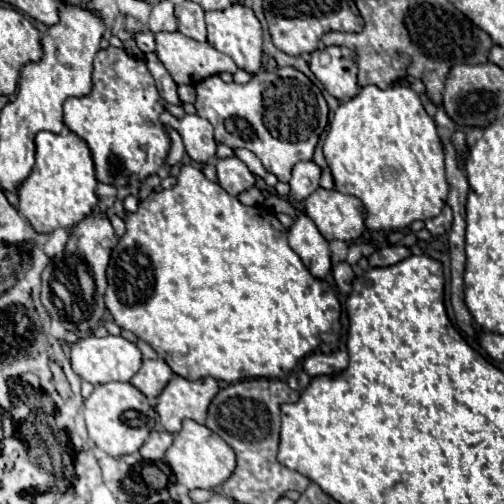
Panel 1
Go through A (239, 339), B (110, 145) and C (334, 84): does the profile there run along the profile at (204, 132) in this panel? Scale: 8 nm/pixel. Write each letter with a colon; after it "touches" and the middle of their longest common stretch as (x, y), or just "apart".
A: touches (195, 163)
B: touches (160, 120)
C: apart

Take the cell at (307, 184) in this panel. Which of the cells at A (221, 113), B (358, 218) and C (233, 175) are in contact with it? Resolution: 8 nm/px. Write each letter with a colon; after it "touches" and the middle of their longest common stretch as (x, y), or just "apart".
A: touches (294, 165)
B: touches (311, 194)
C: apart

